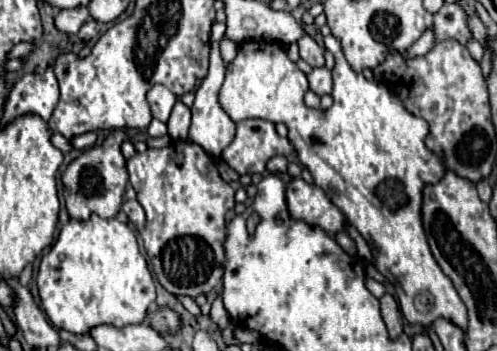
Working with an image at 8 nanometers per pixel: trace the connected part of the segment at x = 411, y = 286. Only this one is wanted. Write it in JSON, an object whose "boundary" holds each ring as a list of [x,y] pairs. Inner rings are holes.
{"boundary":[[[332,34],[326,40],[328,50],[336,58],[332,70],[332,98],[334,104],[324,110],[312,110],[304,104],[304,94],[309,89],[306,74],[288,58],[286,50],[278,42],[250,40],[240,44],[238,56],[226,66],[226,80],[220,90],[220,106],[234,120],[262,118],[270,122],[284,122],[288,128],[288,140],[294,146],[298,160],[310,170],[314,184],[324,190],[324,194],[342,210],[346,220],[356,226],[362,238],[372,248],[372,258],[376,270],[388,278],[395,286],[395,295],[404,318],[412,324],[430,328],[436,318],[446,318],[466,332],[468,318],[466,306],[462,304],[458,292],[452,286],[452,280],[440,270],[434,260],[428,238],[422,226],[422,190],[426,184],[436,184],[442,180],[446,166],[442,166],[442,156],[434,154],[426,146],[428,122],[420,116],[410,114],[398,96],[394,96],[382,82],[366,80],[364,74],[358,74],[350,68],[342,54],[338,38]]]}

